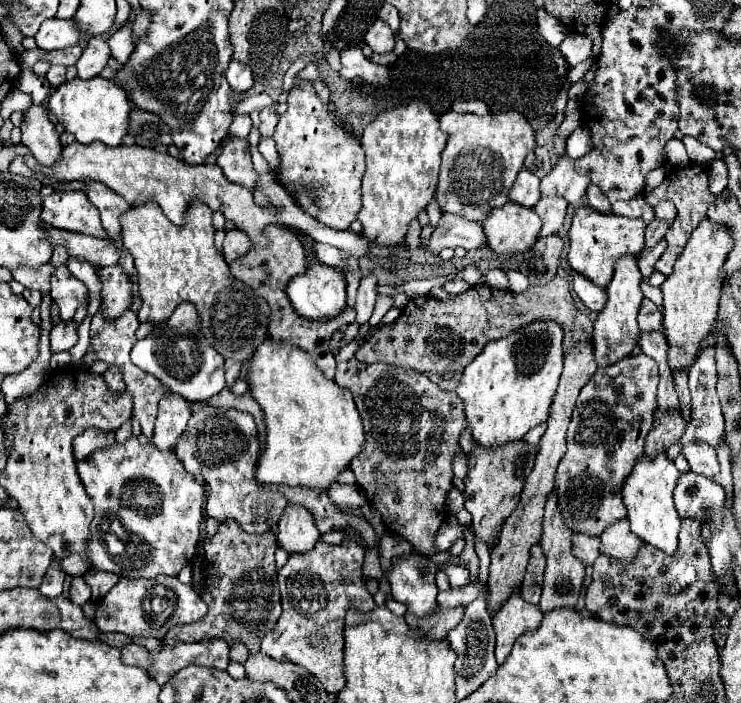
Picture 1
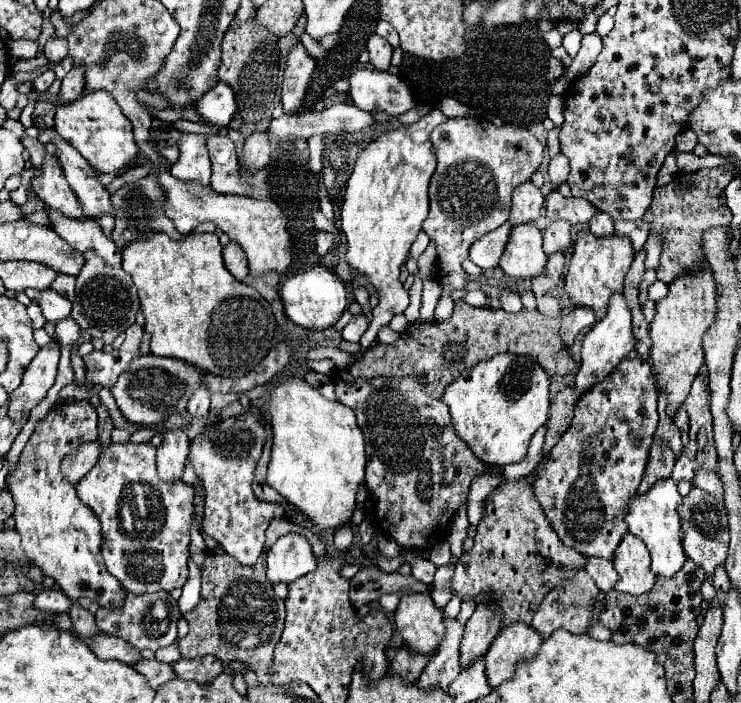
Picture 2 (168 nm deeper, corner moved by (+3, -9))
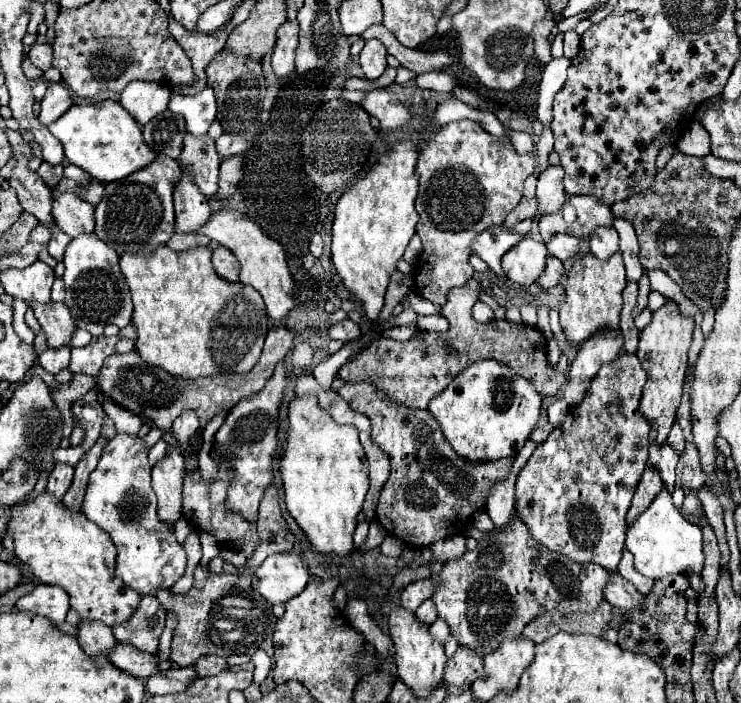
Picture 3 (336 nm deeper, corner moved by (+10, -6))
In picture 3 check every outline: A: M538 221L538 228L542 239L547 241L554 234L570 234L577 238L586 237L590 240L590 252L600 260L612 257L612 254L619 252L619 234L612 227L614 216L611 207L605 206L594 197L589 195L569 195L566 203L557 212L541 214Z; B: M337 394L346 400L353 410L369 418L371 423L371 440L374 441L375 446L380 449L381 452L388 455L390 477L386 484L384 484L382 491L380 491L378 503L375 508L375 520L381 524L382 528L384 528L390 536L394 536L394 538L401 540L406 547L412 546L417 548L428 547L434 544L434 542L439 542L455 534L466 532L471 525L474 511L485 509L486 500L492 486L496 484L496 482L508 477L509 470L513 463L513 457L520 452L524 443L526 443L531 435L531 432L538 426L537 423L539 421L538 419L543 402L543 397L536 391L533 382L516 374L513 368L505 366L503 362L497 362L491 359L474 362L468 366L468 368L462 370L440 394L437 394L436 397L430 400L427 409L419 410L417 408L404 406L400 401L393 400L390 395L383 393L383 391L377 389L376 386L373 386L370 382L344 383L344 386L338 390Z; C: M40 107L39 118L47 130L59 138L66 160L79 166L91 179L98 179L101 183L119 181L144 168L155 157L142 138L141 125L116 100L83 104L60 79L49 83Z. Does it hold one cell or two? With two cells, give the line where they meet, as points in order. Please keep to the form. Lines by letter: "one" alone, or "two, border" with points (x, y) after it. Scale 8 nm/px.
A: two, border (611, 226), (598, 225), (588, 235), (589, 238)
B: two, border (426, 409), (439, 424), (448, 444), (466, 459), (484, 461), (512, 457)
C: two, border (76, 101), (61, 114), (46, 126)

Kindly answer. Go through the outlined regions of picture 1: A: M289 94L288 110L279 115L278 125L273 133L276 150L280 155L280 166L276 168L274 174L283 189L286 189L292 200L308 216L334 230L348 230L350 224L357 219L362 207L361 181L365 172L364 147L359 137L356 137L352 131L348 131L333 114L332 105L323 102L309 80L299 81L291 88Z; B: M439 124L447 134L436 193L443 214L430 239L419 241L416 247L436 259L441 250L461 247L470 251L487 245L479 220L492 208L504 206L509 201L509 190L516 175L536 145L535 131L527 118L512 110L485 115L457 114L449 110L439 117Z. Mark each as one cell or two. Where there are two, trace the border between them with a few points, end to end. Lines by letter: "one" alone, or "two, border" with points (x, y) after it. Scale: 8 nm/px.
A: one
B: two, border (443, 212), (454, 213), (478, 222)

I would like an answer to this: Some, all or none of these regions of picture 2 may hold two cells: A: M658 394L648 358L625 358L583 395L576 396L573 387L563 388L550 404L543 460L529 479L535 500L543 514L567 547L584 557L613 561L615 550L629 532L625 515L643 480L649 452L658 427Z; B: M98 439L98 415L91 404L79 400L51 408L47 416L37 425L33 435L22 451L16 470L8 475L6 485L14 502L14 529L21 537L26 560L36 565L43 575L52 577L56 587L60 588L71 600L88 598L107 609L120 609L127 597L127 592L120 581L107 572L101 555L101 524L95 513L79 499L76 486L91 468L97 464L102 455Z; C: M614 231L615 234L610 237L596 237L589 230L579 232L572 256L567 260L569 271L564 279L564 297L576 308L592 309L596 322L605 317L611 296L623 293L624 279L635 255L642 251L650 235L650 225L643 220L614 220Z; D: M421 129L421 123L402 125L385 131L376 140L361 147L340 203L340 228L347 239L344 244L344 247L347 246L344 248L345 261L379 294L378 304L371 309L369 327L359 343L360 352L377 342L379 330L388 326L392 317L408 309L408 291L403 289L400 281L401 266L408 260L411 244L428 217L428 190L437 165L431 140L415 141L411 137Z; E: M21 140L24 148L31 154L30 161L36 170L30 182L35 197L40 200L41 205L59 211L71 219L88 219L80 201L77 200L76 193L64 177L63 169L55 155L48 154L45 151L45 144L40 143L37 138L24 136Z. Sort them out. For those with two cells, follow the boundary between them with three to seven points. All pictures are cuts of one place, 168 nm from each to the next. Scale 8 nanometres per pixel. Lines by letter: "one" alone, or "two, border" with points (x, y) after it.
A: two, border (578, 396), (574, 404), (570, 423), (543, 460)
B: two, border (96, 441), (83, 442), (60, 461), (60, 473), (75, 486)
C: two, border (615, 234), (624, 236), (630, 242), (632, 250), (636, 253)
D: one
E: one

